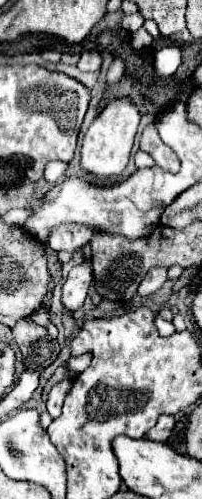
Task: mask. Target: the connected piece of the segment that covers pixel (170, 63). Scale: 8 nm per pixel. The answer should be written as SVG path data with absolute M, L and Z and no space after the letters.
M167 45L167 47L159 49L157 55L155 55L155 71L157 71L157 77L159 79L171 77L179 69L181 61L183 61L183 53L181 53L181 47L179 45Z

